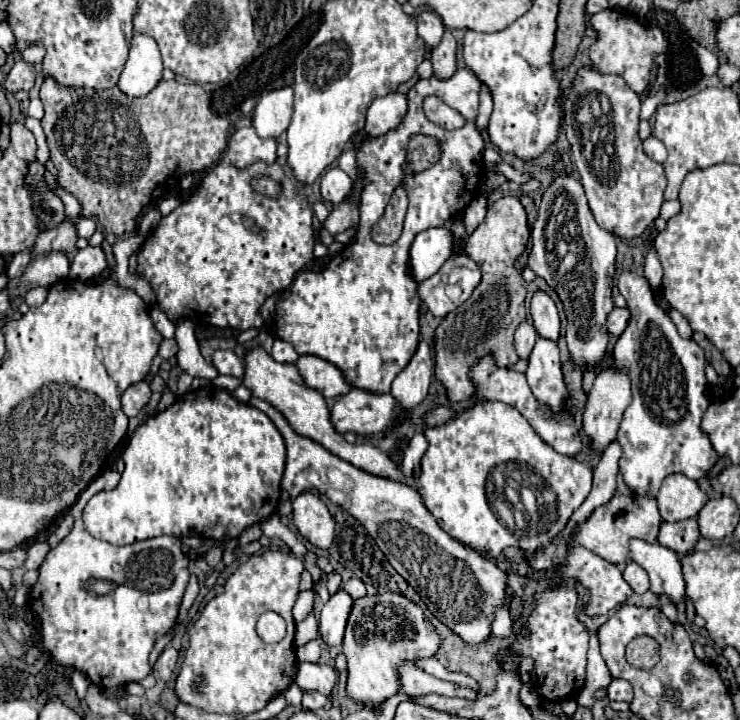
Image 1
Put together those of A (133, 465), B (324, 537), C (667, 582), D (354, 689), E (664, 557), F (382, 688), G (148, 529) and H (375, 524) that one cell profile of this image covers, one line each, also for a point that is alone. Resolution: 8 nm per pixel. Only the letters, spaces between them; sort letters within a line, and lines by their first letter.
A G
B
C E
D F
H

